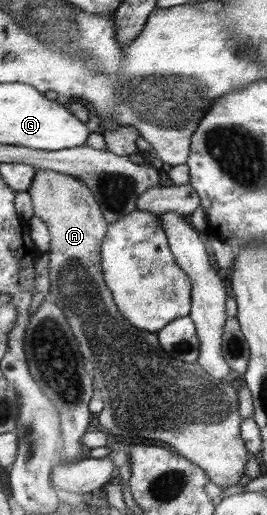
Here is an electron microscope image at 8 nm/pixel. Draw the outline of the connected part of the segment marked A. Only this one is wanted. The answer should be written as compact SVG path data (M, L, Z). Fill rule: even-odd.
M39 168L26 191L30 194L34 215L45 222L51 233L51 246L47 252L50 256L49 297L64 312L84 359L95 367L97 391L104 402L103 410L97 416L99 424L117 438L163 440L181 456L205 471L217 486L225 489L239 485L251 454L240 435L242 418L238 411L237 383L231 385L227 381L211 377L197 362L187 363L169 356L158 343L155 332L139 330L119 312L102 273L100 246L107 236L108 222L91 189L83 181L67 174Z

